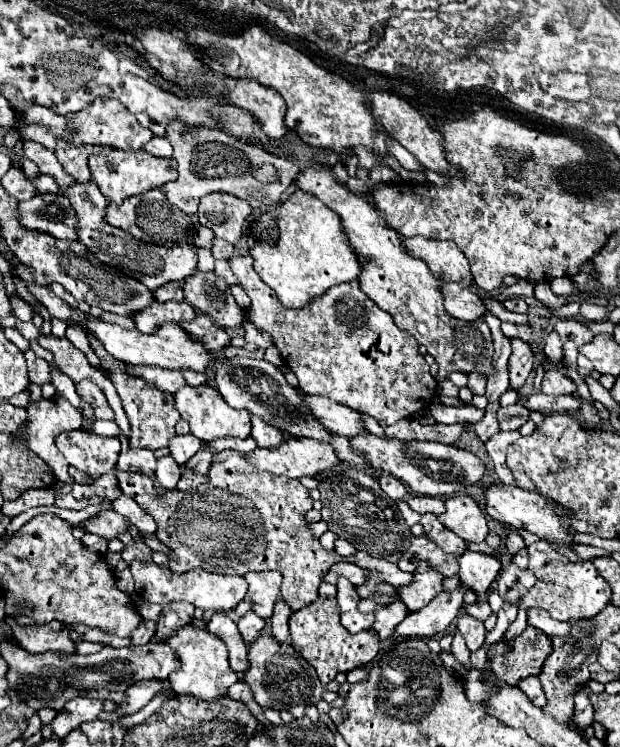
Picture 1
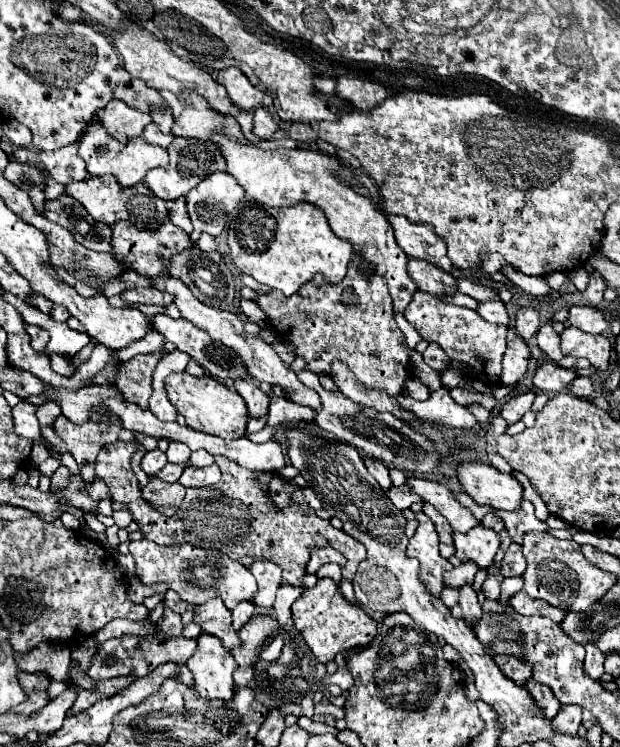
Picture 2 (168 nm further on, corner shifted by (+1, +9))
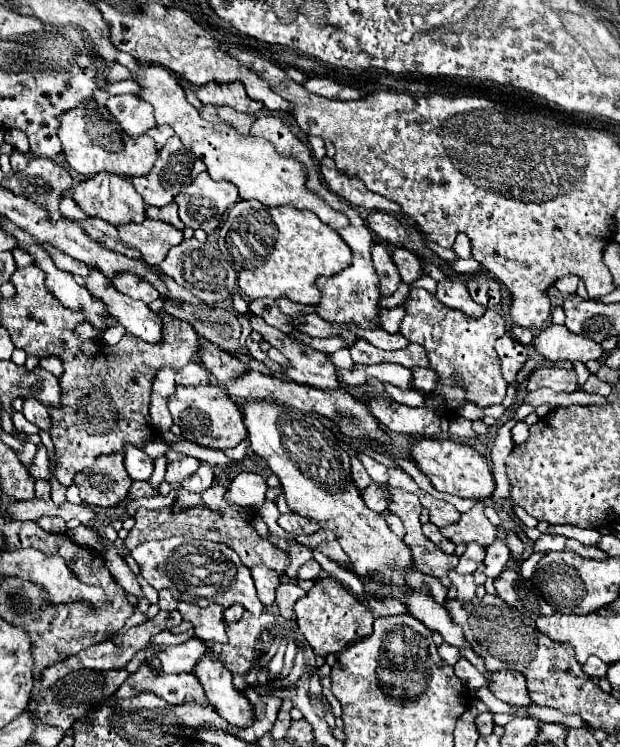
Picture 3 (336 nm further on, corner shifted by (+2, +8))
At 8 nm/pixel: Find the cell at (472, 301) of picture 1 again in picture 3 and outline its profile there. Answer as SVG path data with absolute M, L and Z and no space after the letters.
M395 248L393 258L395 258L395 264L399 266L399 274L405 284L413 284L415 280L423 278L423 266L421 266L419 254L405 248Z

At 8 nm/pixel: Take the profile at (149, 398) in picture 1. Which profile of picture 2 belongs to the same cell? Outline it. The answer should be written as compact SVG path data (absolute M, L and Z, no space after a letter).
M116 441L116 443L110 443L106 447L100 449L98 453L98 459L96 459L96 479L102 479L108 489L110 489L110 499L112 501L120 501L120 503L126 503L128 509L132 511L132 519L138 523L140 531L144 533L144 537L148 541L154 541L158 545L176 545L176 543L192 543L192 545L200 545L204 549L212 549L216 545L216 551L232 551L232 557L236 561L240 561L242 565L250 567L254 561L272 561L276 565L282 567L282 583L288 585L298 585L300 587L300 581L304 577L304 569L306 569L306 563L310 559L310 547L312 545L318 545L318 547L334 547L336 551L340 551L344 557L346 557L346 565L344 565L344 577L352 581L356 569L358 569L358 563L366 557L366 549L364 545L360 545L356 539L348 537L342 529L334 529L330 525L330 521L324 521L320 517L316 517L314 513L310 515L304 515L302 509L308 509L308 505L304 507L294 507L290 505L290 495L294 487L290 481L282 479L276 471L266 471L266 473L254 473L254 471L248 471L244 467L238 467L236 463L228 461L222 457L222 481L212 485L212 487L190 487L186 491L186 497L178 509L178 515L174 517L166 517L162 513L158 513L150 503L146 503L142 499L142 491L138 489L138 481L136 481L136 475L132 473L130 469L130 459L132 459L132 453L136 449L136 441L132 443L124 443L124 441Z

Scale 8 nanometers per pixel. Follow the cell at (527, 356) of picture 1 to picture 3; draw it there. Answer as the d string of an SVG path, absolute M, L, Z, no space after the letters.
M505 334L505 336L501 336L501 338L497 340L495 350L497 350L499 358L501 358L505 382L507 382L507 384L515 382L517 372L521 370L521 366L523 366L525 360L527 360L527 350L525 350L525 346L523 346L519 340L515 340L513 336Z

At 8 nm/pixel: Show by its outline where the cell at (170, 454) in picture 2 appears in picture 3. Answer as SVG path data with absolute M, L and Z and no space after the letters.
M183 456L179 460L173 460L167 464L167 474L165 474L165 480L173 486L179 486L179 482L183 478L187 478L189 474L193 474L197 468L199 468L199 460L193 458L193 456Z

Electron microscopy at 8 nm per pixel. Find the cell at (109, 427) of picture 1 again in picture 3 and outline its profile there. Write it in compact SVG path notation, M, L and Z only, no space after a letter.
M125 444L123 446L123 454L125 454L125 470L133 480L149 480L153 474L153 460L143 454L139 448Z

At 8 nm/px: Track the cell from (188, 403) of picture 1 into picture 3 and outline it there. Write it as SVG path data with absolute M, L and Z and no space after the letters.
M177 384L175 394L169 396L169 410L171 410L173 422L183 430L183 436L191 442L199 442L201 446L227 450L247 438L247 428L243 424L241 408L217 384L203 384L203 386Z

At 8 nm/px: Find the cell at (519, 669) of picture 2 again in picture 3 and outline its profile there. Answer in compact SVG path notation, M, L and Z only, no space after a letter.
M507 670L507 672L491 672L489 676L489 688L491 692L507 702L507 704L517 704L517 706L527 706L531 704L531 698L527 694L527 686L525 686L525 678L519 672Z

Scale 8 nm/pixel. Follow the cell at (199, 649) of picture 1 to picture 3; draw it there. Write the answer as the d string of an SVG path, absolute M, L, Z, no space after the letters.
M211 650L197 662L193 674L199 678L201 686L205 688L207 700L215 706L215 710L233 726L251 726L253 710L251 704L239 690L235 690L231 682L231 672L225 668L223 660L215 656Z

